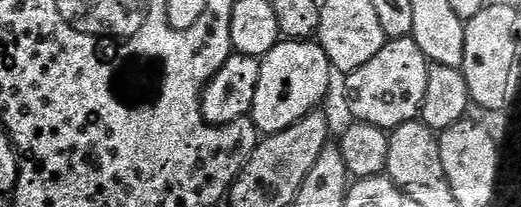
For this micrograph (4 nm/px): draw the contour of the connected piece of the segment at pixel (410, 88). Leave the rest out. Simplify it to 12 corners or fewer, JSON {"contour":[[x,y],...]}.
{"contour":[[410,36],[346,80],[360,124],[393,130],[419,119],[426,59]]}

